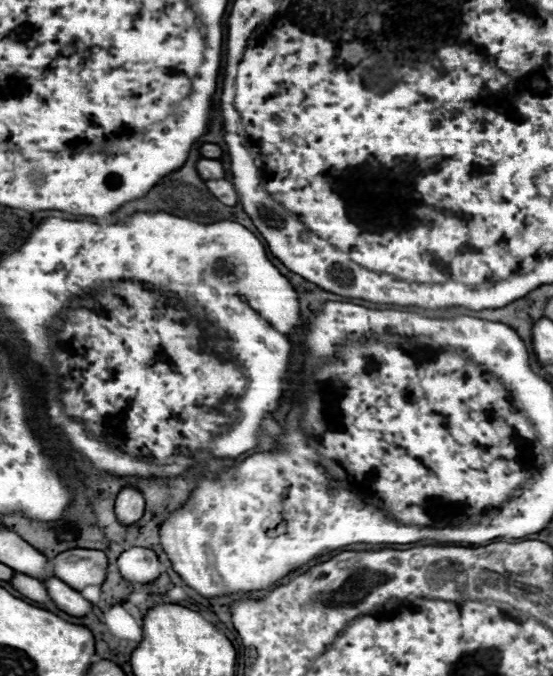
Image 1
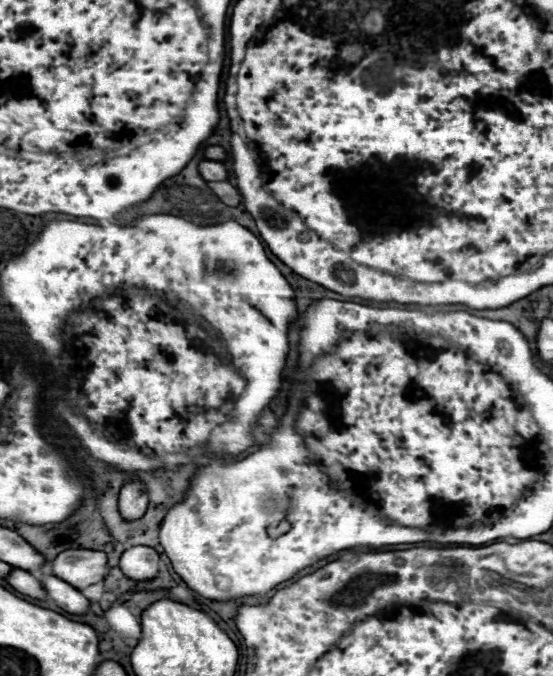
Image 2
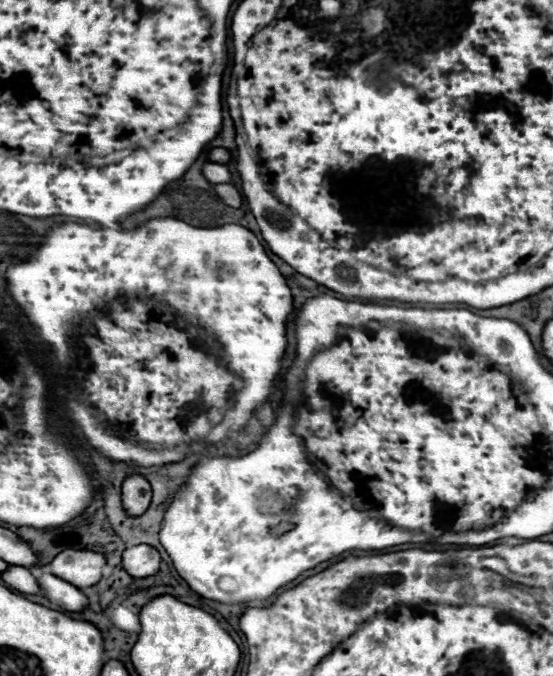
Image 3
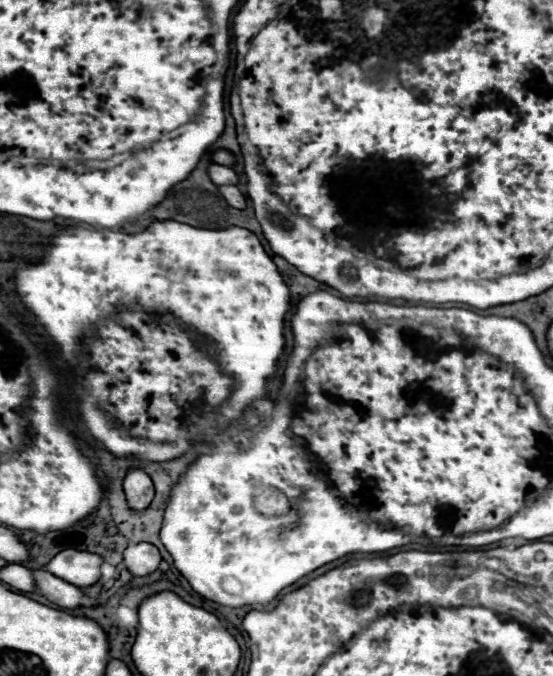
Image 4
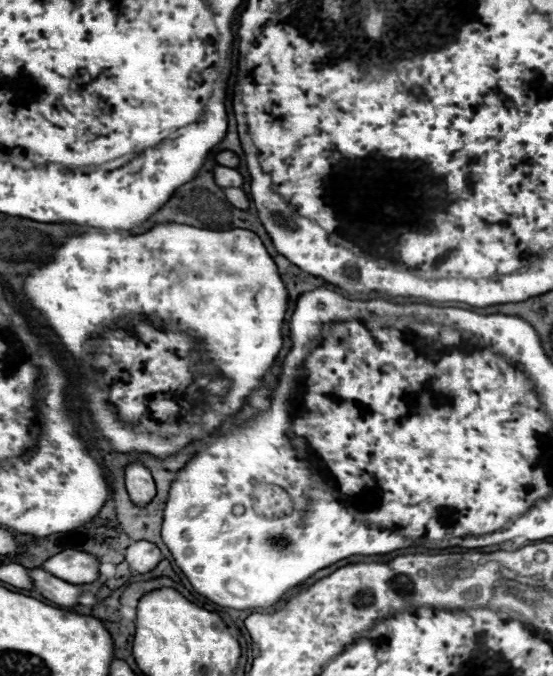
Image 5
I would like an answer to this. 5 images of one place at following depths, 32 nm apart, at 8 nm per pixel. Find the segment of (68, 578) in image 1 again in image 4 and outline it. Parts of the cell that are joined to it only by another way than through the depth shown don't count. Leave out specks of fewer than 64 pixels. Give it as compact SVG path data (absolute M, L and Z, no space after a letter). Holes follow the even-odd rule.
M64 550L56 554L44 568L50 574L74 586L90 586L98 582L100 566L102 566L102 558L98 554L80 552L80 550Z

